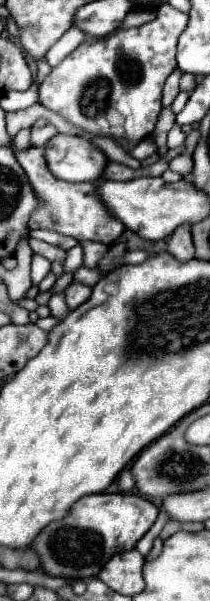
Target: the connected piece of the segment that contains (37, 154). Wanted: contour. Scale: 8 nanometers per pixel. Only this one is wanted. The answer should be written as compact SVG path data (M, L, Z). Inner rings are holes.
M31 146L31 148L19 150L16 158L19 160L19 164L23 166L23 170L27 172L35 194L39 194L39 198L43 198L43 202L41 202L43 208L37 210L31 216L31 228L57 230L61 234L77 238L79 242L91 240L91 242L101 242L101 244L107 244L107 246L111 246L111 244L115 244L119 240L125 226L119 220L111 218L111 214L103 208L103 204L93 194L93 186L89 182L87 184L83 184L83 182L71 184L71 182L55 178L47 170L47 164L43 160L43 148L33 148Z

